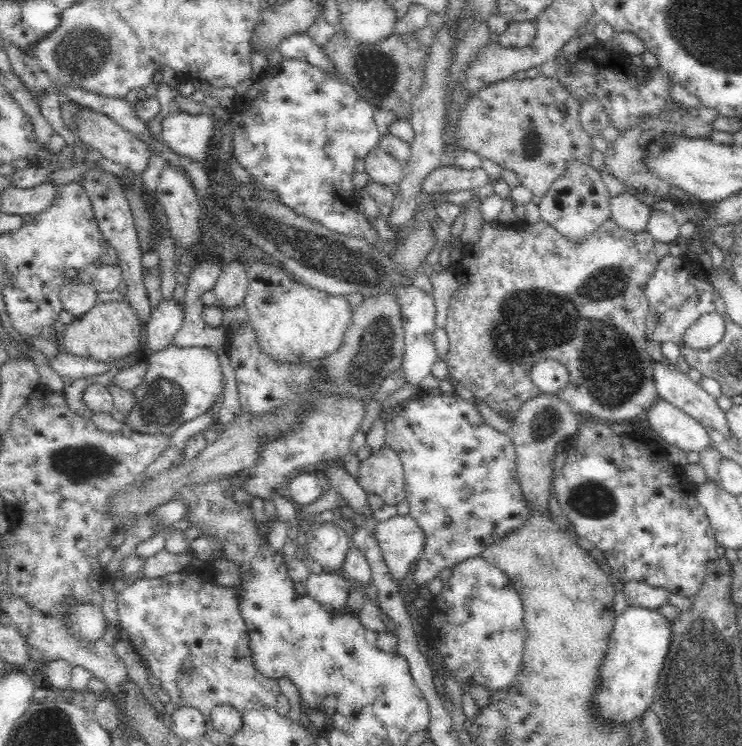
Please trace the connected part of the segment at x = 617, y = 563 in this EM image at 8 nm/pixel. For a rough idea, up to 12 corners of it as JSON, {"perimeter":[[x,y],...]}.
{"perimeter":[[587,422],[553,476],[616,582],[694,596],[714,562],[683,464]]}

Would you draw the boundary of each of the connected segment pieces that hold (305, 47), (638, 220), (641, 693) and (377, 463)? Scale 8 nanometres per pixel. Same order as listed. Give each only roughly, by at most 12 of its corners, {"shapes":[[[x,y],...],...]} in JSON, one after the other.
{"shapes":[[[294,33],[281,40],[284,59],[302,59],[335,70],[328,56],[308,35]],[[634,191],[612,196],[610,218],[638,233],[651,211]],[[658,609],[615,618],[589,704],[619,730],[651,708],[671,628]],[[386,444],[360,461],[358,484],[385,504],[406,500],[400,457]]]}

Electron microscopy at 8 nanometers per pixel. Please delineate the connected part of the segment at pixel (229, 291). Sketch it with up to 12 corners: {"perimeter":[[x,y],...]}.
{"perimeter":[[226,264],[213,286],[224,308],[245,302],[248,275],[245,266]]}

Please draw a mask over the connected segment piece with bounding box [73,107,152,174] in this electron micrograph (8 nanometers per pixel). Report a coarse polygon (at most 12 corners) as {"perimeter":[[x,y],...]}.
{"perimeter":[[87,107],[73,116],[75,134],[103,158],[138,174],[149,146],[110,117]]}

